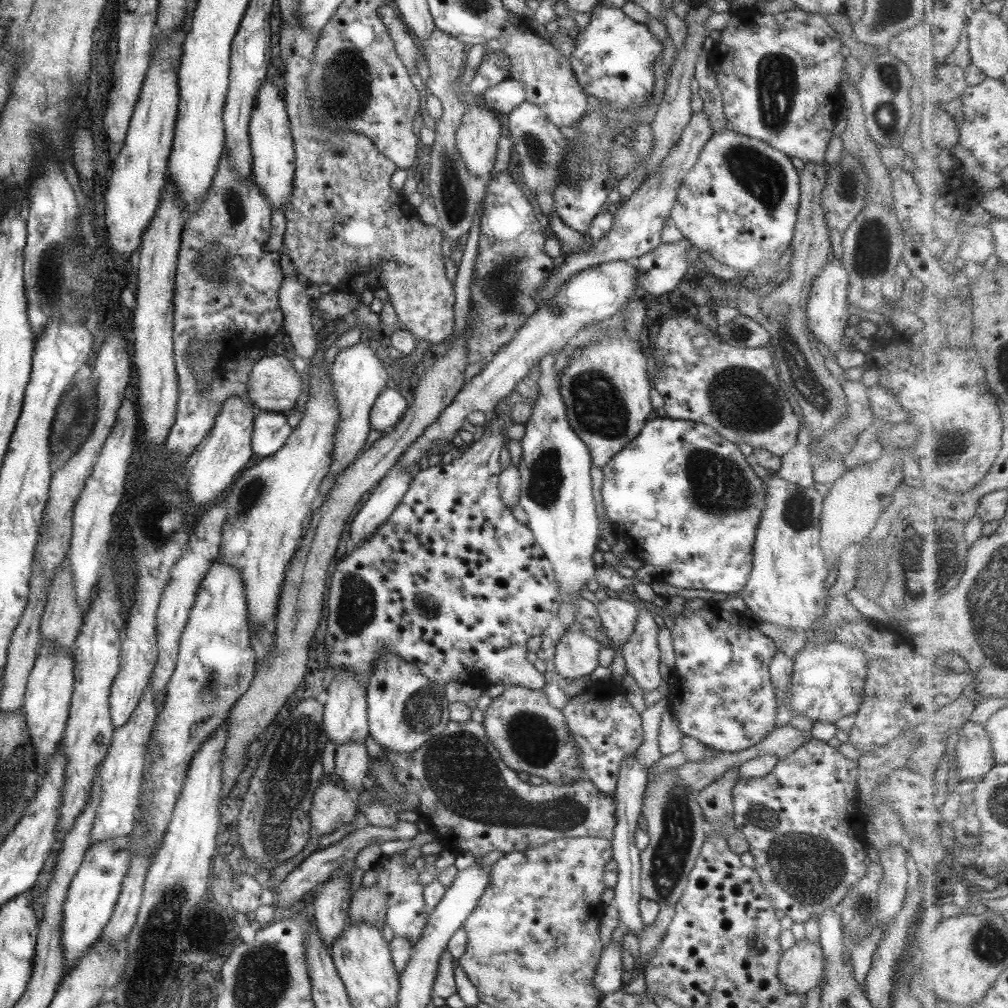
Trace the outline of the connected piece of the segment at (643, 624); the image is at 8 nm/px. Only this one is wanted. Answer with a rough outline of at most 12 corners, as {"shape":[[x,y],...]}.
{"shape":[[618,599],[637,607],[633,633],[621,646],[626,674],[643,695],[657,689],[657,628],[643,600]]}

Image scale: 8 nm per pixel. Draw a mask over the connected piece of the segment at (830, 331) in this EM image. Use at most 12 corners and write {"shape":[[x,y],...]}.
{"shape":[[830,255],[807,290],[806,316],[816,342],[843,337],[847,270]]}

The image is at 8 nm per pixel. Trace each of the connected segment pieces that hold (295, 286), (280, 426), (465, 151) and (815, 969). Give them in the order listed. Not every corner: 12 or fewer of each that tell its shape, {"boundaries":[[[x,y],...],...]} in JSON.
{"boundaries":[[[283,276],[278,290],[284,334],[309,367],[317,350],[312,299]],[[259,411],[250,447],[267,458],[285,444],[292,428],[286,415]],[[468,101],[454,134],[467,172],[484,179],[501,132],[495,115]],[[803,938],[782,951],[775,976],[803,997],[819,984],[822,949]]]}

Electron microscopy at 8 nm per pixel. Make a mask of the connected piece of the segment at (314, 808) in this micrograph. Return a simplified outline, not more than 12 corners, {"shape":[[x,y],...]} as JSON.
{"shape":[[323,774],[309,807],[311,834],[351,822],[354,796]]}

